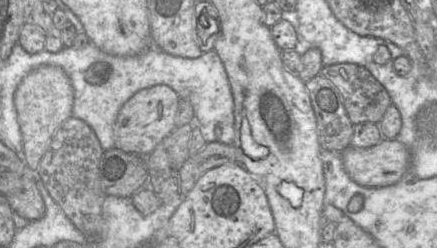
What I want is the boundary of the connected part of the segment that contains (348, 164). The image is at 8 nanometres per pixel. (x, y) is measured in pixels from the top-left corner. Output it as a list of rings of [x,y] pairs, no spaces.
[[[384,138],[369,148],[350,145],[341,154],[349,177],[363,187],[393,185],[411,168],[410,151],[397,139]]]

